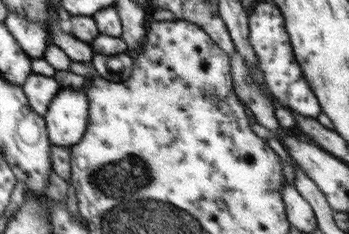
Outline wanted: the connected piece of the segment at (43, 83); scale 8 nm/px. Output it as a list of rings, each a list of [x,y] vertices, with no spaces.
[[[31,73],[22,85],[31,108],[43,116],[54,96],[61,90],[61,85],[51,76]]]

